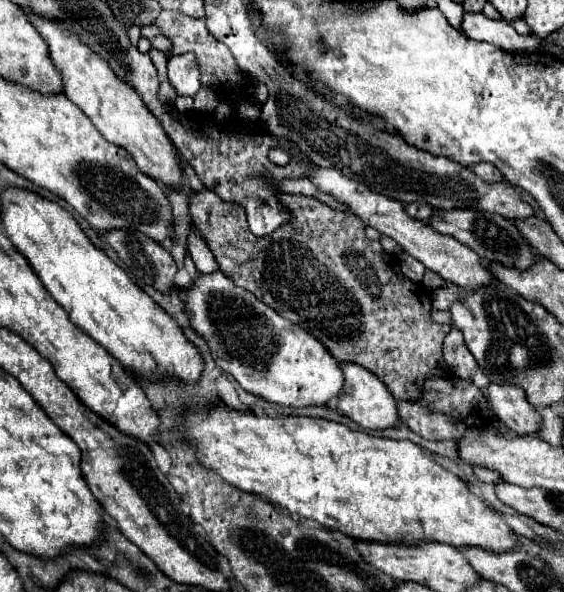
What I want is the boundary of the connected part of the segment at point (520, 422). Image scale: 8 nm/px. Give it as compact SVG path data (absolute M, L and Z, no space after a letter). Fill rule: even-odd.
M495 385L485 387L485 399L495 417L517 435L533 435L539 429L539 415L535 407L525 399L523 389L517 385Z

